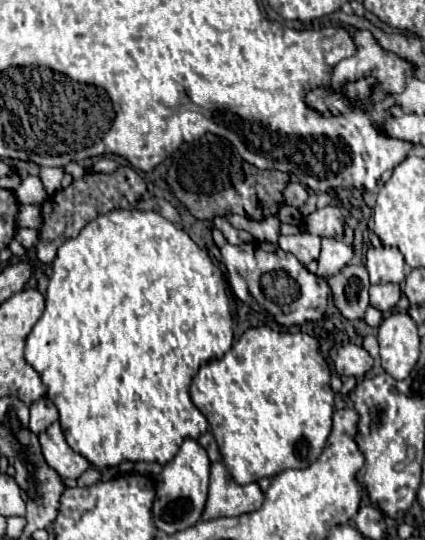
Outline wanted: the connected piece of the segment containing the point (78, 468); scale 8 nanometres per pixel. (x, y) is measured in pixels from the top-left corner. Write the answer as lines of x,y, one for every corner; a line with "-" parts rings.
53,422
45,432
41,432
39,442
47,464
63,478
79,478
91,466
89,460
69,448
59,422

